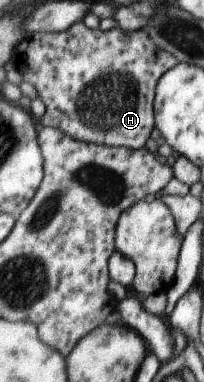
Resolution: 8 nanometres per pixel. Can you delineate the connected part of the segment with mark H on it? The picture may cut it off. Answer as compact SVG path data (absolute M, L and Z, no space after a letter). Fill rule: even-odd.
M82 21L73 23L67 31L32 33L29 41L23 43L25 51L21 55L18 69L23 80L34 86L38 97L44 102L46 111L38 120L44 127L60 129L69 137L77 141L115 146L137 150L143 147L151 129L153 129L153 89L157 80L168 69L177 65L177 58L173 54L165 53L141 29L135 33L125 33L119 27L101 31L98 28L87 28Z

